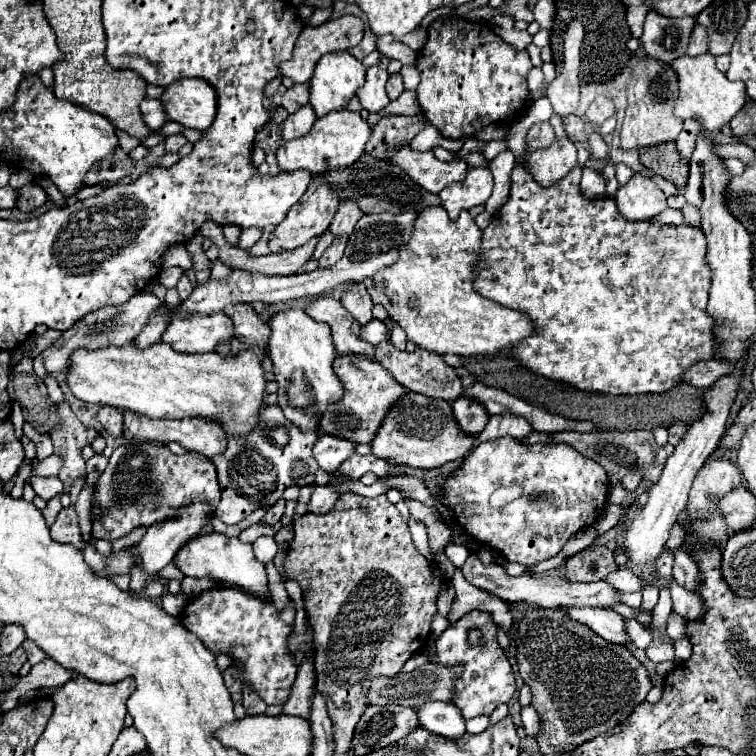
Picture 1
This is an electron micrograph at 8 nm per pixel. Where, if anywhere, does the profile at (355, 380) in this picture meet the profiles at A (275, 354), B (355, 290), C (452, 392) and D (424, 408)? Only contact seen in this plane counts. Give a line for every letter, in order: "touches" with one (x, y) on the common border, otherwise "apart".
A: touches (334, 401)
B: apart
C: touches (389, 374)
D: touches (384, 415)

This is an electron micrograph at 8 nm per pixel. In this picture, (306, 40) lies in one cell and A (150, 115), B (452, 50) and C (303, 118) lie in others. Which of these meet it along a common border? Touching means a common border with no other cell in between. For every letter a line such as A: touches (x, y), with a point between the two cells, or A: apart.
A: apart
B: apart
C: apart

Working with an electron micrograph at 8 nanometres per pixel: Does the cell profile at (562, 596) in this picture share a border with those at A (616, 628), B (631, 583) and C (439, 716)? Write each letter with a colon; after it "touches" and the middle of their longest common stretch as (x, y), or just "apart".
A: touches (585, 606)
B: touches (610, 585)
C: apart

